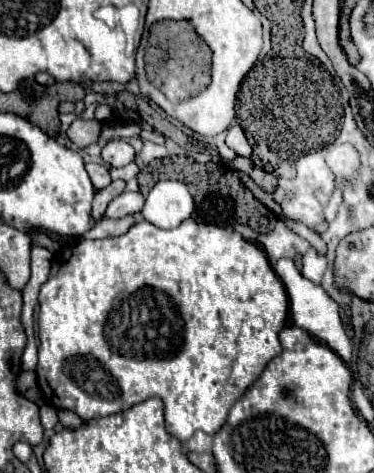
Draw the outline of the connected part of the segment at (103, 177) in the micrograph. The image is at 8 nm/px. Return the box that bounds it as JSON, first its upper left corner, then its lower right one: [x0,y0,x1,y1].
[87,163,111,189]

